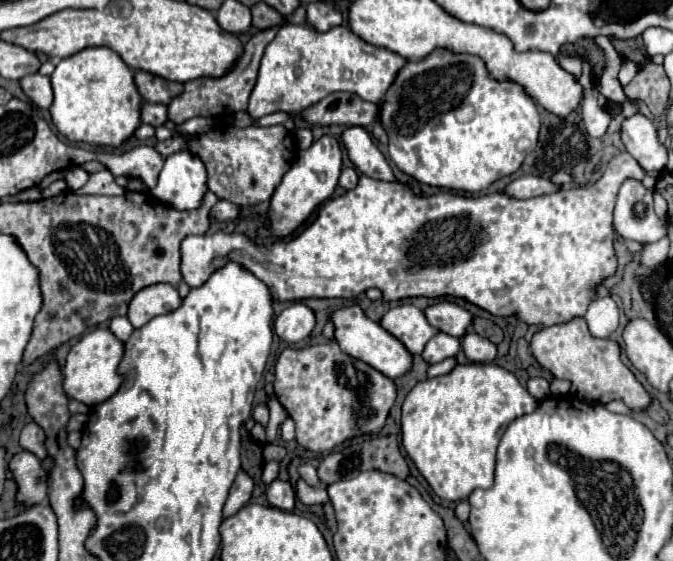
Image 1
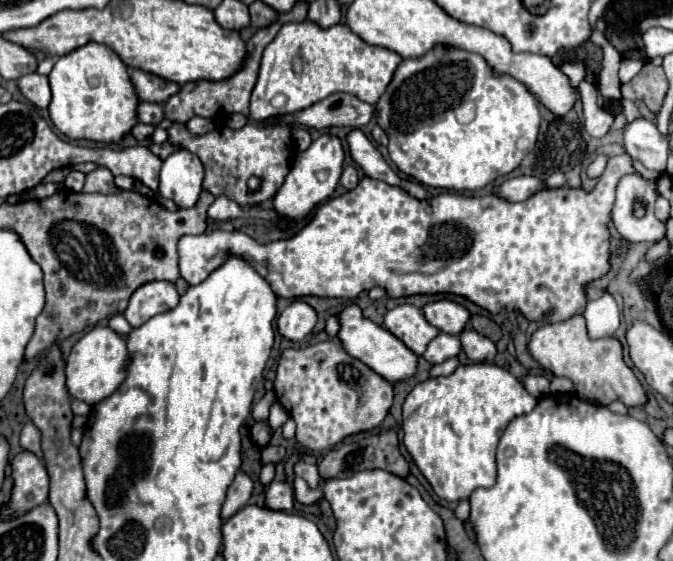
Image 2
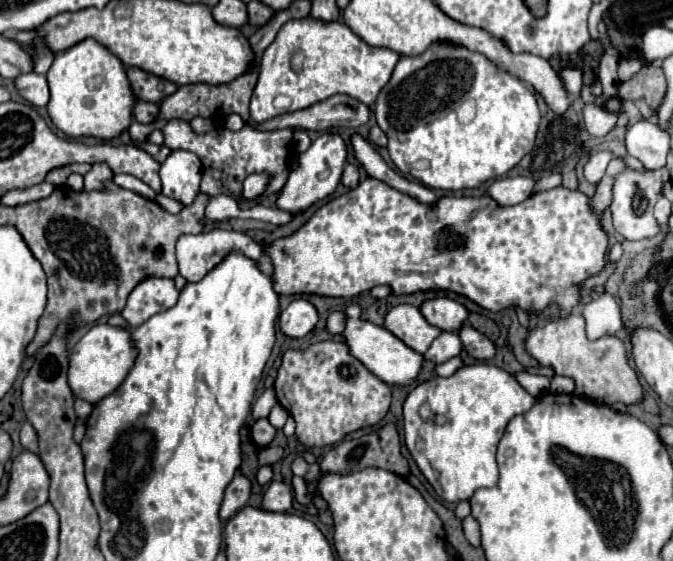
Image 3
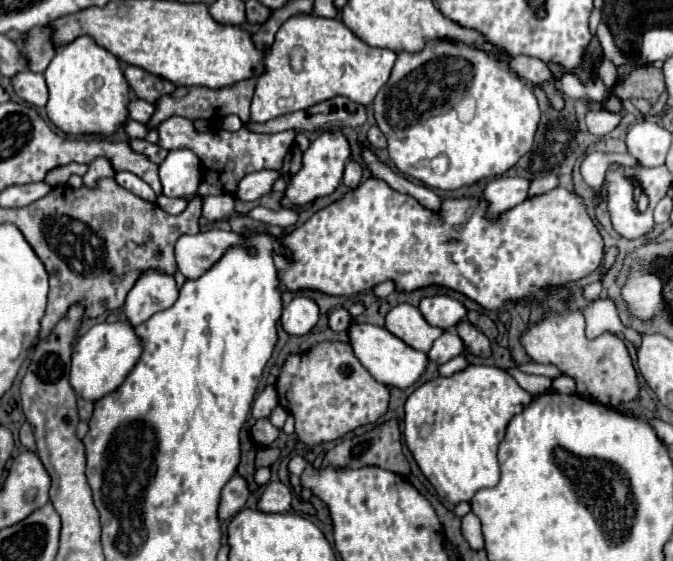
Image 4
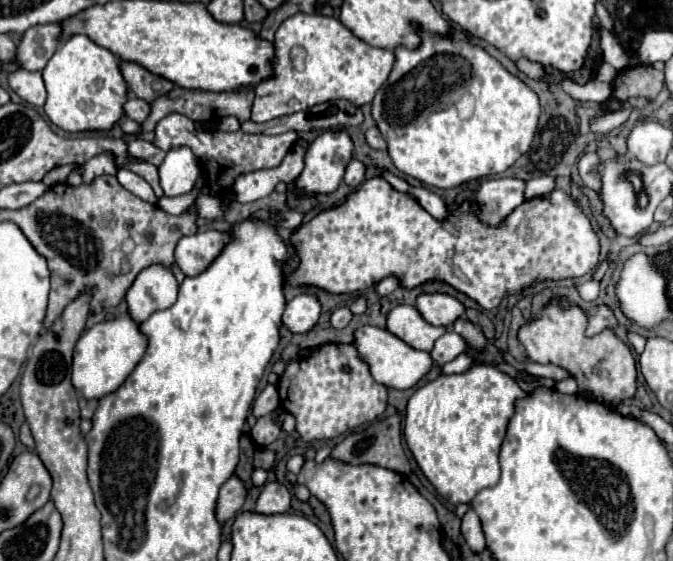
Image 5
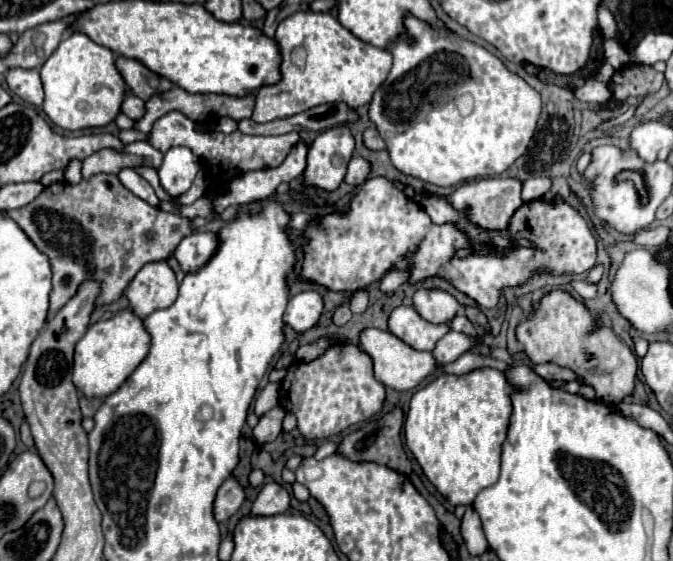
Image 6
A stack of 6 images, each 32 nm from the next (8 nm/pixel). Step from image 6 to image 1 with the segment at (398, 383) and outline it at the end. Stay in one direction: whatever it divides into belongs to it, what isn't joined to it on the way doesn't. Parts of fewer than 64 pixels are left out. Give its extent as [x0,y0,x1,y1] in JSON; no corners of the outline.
[332,304,412,380]

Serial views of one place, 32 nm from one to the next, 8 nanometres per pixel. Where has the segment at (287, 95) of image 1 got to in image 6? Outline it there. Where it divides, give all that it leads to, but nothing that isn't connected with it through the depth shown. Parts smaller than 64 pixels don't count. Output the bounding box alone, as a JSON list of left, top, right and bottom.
[252,12,392,122]

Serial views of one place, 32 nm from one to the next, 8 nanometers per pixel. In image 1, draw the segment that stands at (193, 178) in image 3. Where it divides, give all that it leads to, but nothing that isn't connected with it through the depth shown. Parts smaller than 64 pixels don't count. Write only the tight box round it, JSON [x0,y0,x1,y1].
[150,150,206,210]

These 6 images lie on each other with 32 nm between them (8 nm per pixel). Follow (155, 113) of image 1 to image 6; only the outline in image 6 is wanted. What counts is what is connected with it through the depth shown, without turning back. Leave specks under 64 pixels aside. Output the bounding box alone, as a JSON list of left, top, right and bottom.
[120,96,144,120]

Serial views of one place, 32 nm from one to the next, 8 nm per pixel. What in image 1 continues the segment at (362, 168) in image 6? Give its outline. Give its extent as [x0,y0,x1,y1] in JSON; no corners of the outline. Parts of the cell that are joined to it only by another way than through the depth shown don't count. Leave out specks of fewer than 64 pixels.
[340,168,358,190]

